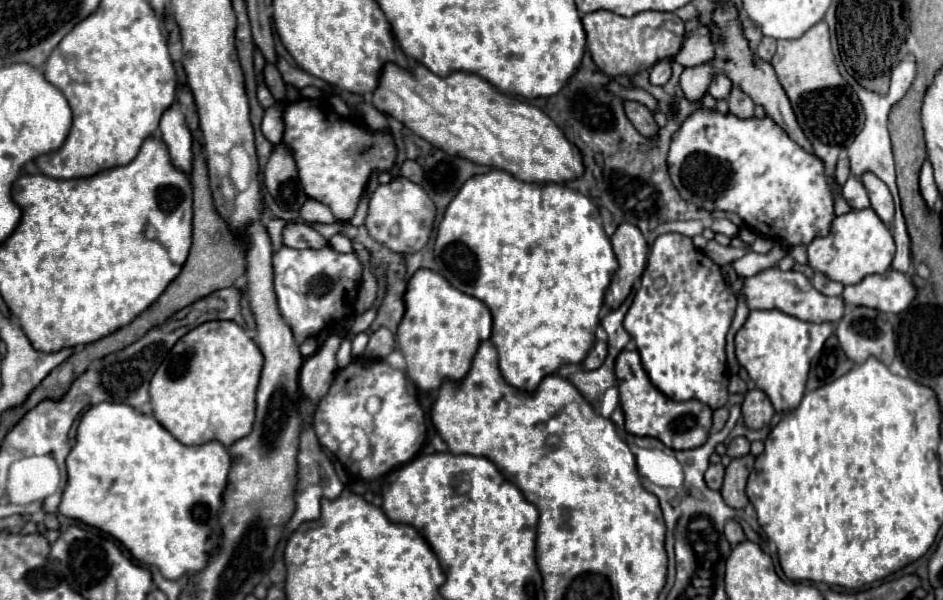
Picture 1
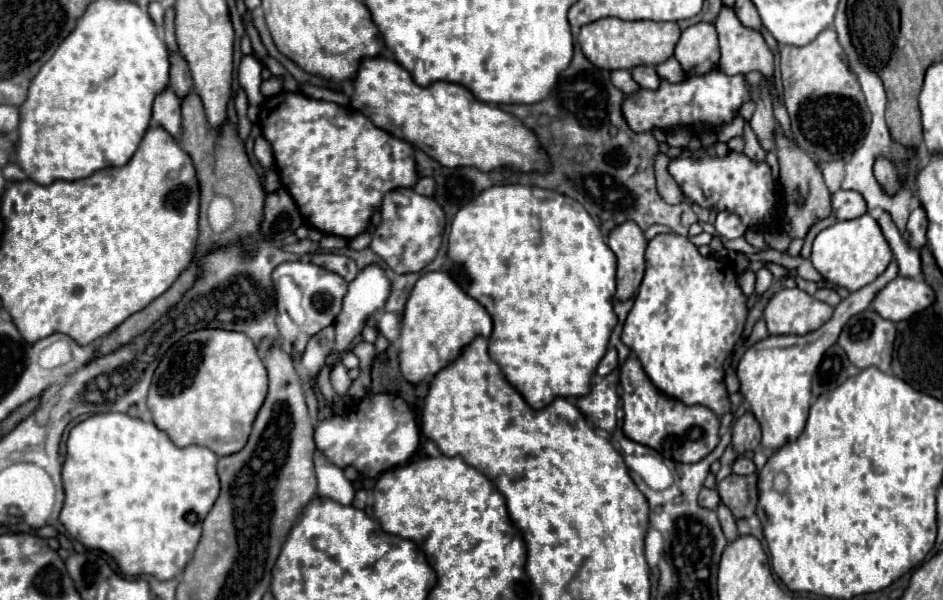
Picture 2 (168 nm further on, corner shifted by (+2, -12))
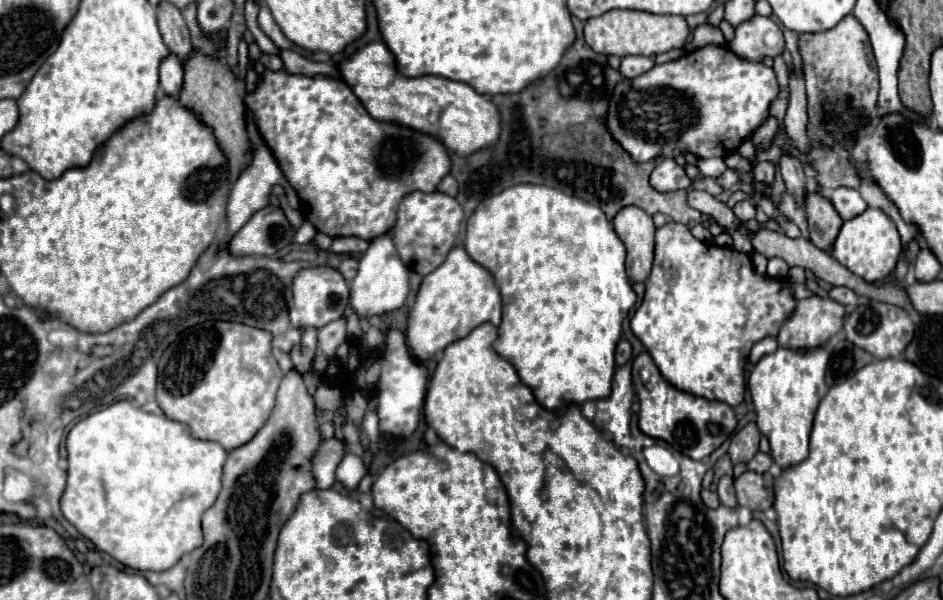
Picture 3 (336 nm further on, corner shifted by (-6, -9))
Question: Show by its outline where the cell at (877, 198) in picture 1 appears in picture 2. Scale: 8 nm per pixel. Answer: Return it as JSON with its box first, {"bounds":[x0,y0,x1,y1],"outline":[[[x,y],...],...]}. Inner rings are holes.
{"bounds":[878,213,920,277],"outline":[[[882,213],[878,217],[878,225],[894,253],[894,259],[900,267],[900,275],[904,277],[918,277],[920,271],[920,253],[916,249],[912,249],[900,235],[900,231],[896,229],[896,225],[892,225],[892,219],[888,217],[888,213]]]}

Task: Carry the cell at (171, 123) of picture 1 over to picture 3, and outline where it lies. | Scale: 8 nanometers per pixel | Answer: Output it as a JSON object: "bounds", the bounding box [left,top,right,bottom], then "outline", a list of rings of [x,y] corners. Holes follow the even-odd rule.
{"bounds":[160,54,182,98],"outline":[[[168,54],[162,62],[160,62],[160,88],[164,90],[164,94],[178,98],[180,88],[182,88],[182,62],[178,60],[176,54]]]}

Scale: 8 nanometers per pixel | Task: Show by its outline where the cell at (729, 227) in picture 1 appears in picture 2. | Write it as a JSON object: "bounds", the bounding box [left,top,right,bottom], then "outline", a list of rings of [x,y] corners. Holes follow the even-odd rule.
{"bounds":[714,211,746,239],"outline":[[[720,211],[718,213],[714,227],[716,227],[718,235],[724,237],[724,239],[738,239],[738,237],[742,237],[746,233],[746,227],[738,219],[738,215],[728,213],[728,211]]]}

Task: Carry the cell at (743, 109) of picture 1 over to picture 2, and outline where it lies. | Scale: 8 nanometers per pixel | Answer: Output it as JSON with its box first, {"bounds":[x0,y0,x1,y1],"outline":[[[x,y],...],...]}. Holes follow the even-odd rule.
{"bounds":[742,121,766,161],"outline":[[[746,121],[746,125],[744,125],[742,139],[744,139],[744,153],[746,153],[750,159],[754,159],[754,161],[764,161],[764,159],[766,159],[766,157],[764,157],[764,149],[762,149],[762,145],[758,143],[758,137],[756,137],[756,133],[752,131],[752,127],[750,127],[748,121]]]}

